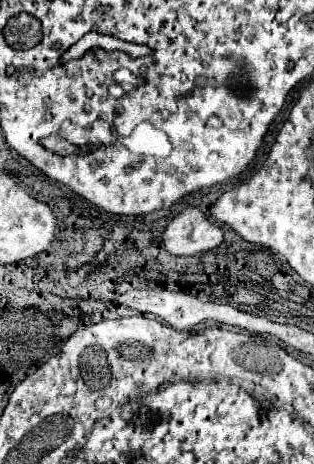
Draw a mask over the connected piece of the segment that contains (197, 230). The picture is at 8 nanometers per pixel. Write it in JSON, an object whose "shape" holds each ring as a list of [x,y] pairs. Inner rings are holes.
{"shape":[[[187,207],[175,215],[163,233],[163,245],[173,255],[197,255],[223,243],[223,229],[201,207]]]}

